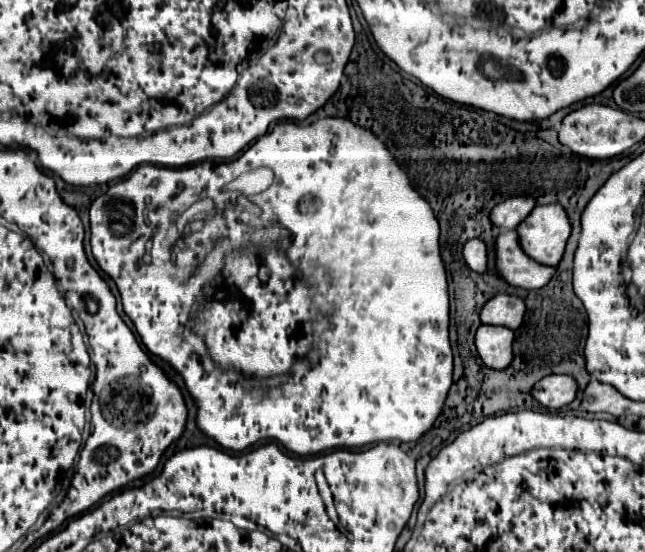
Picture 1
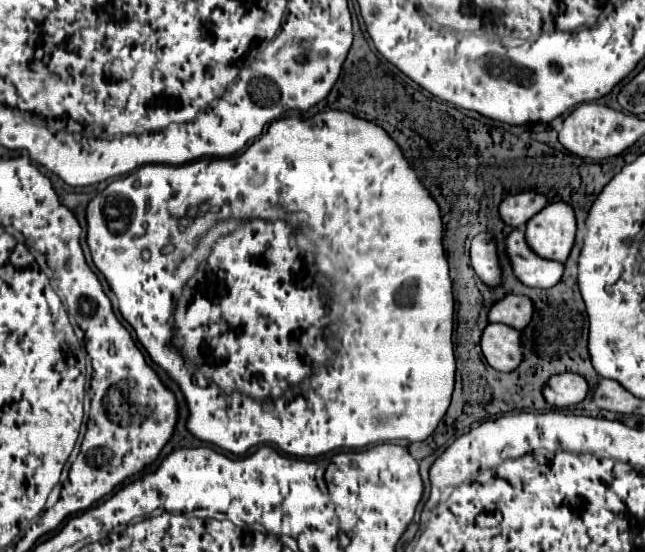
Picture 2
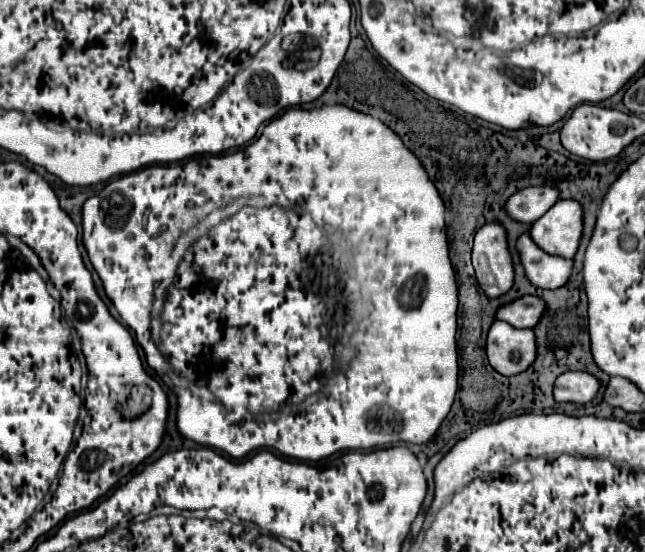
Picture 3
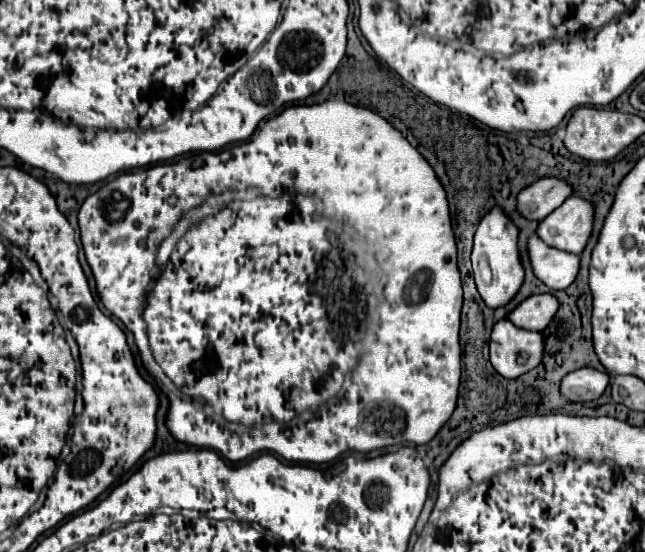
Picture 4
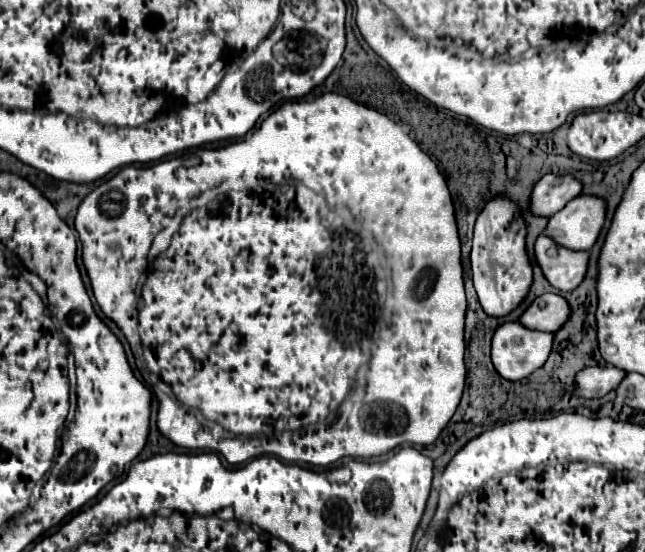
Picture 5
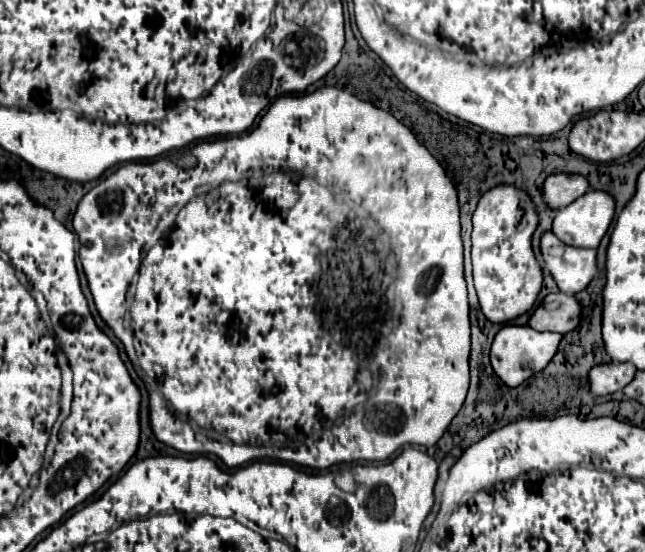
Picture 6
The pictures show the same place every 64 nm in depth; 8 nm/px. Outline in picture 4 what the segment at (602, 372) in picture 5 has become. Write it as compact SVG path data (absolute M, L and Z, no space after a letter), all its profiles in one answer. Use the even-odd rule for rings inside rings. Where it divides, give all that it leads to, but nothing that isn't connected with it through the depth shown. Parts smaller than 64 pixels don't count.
M580 368L568 374L562 382L562 394L572 402L596 400L604 394L612 380L612 374L594 368Z

